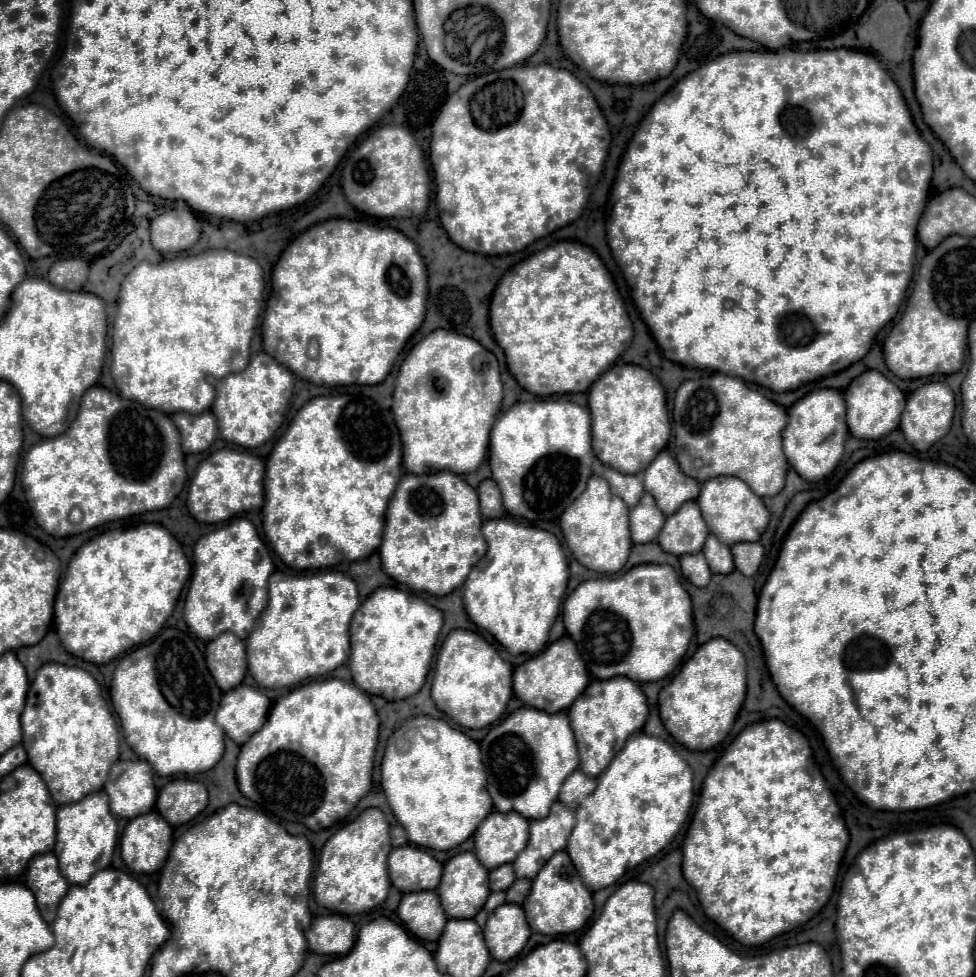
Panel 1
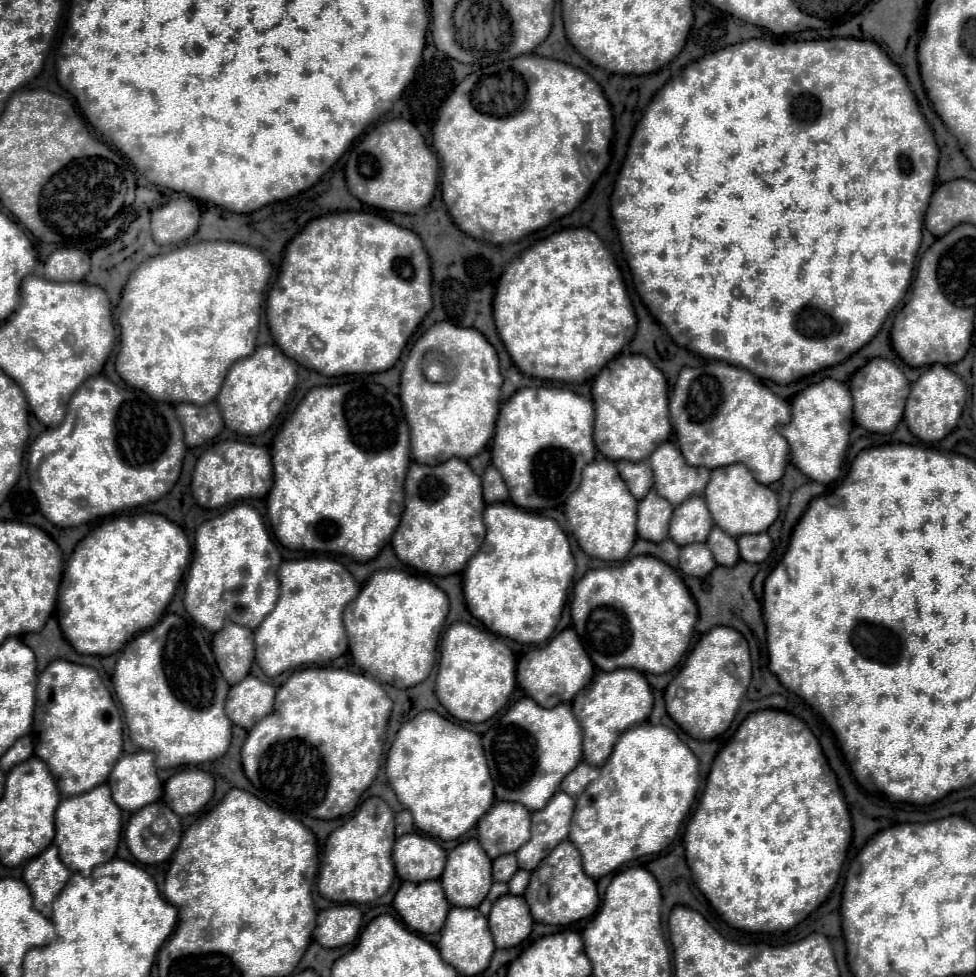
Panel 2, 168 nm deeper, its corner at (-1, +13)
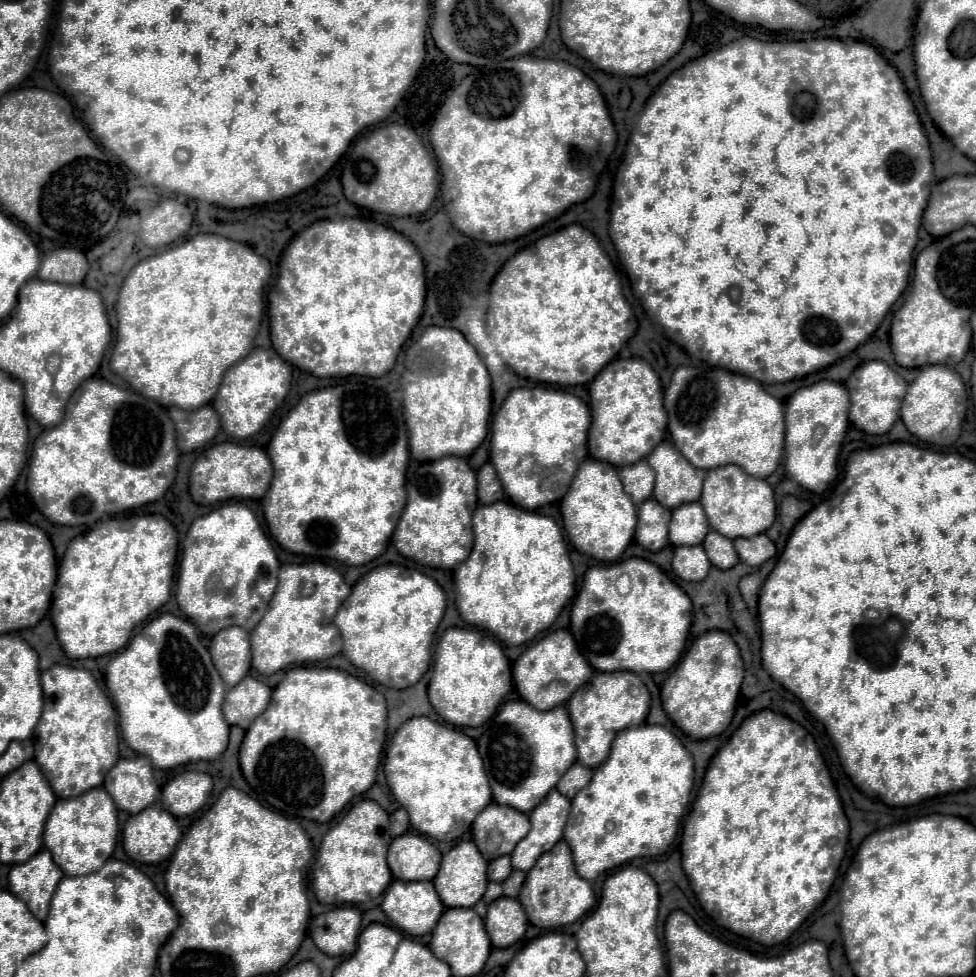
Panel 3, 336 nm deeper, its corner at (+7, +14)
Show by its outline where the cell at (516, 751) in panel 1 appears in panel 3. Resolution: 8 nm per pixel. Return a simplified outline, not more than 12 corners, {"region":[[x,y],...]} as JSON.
{"region":[[503,704],[513,756],[483,756],[493,798],[527,814],[575,764],[565,706]]}

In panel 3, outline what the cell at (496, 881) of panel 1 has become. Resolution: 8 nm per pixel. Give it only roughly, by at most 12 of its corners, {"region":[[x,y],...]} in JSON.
{"region":[[511,858],[489,862],[489,880],[503,882],[511,874]]}

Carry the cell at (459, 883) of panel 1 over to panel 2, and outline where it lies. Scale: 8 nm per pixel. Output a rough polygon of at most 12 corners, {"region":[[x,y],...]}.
{"region":[[475,839],[447,857],[441,885],[457,907],[479,907],[493,883]]}

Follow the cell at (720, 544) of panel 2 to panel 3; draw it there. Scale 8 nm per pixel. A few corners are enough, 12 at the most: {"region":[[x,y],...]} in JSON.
{"region":[[719,532],[705,536],[703,548],[715,568],[729,570],[739,558],[733,540]]}

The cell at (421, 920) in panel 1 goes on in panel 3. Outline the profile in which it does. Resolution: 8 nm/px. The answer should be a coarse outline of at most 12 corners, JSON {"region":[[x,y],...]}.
{"region":[[393,880],[381,910],[405,934],[443,914],[433,882]]}

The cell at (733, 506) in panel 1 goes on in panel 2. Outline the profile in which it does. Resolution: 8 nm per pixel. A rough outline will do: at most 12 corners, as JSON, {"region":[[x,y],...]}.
{"region":[[739,463],[713,469],[703,497],[731,537],[767,531],[777,495]]}

